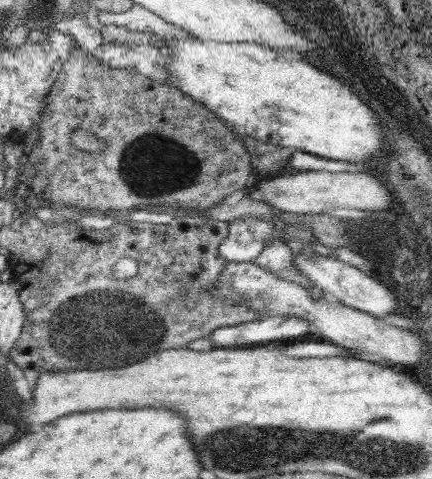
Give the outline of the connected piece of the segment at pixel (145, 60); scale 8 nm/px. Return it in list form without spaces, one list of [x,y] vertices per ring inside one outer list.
[[[104,43],[90,53],[92,60],[102,63],[104,67],[136,68],[146,78],[169,81],[169,71],[165,68],[168,61],[167,48],[156,48],[150,45],[115,45]]]

